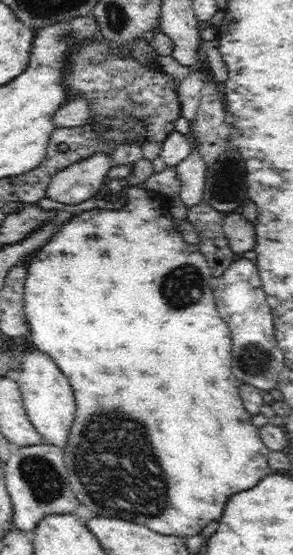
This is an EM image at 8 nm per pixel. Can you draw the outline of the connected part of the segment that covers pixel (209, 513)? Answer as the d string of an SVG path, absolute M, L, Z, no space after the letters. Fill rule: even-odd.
M124 186L122 189L124 195L126 195L126 205L122 209L102 209L95 208L90 211L82 211L80 215L72 216L69 221L59 224L54 236L36 253L33 253L28 259L27 263L27 276L25 279L24 288L24 313L29 325L30 339L38 350L45 353L48 357L54 360L54 363L60 368L60 371L68 378L70 385L72 385L72 391L74 399L76 399L76 419L74 419L74 427L71 426L69 439L66 441L66 447L64 447L64 459L66 467L68 467L68 477L70 480L71 488L73 489L74 496L78 498L80 504L84 503L88 509L92 509L96 515L106 515L106 517L120 517L120 519L128 521L136 521L140 525L146 525L147 528L161 533L162 535L173 535L178 537L187 538L188 536L194 536L200 534L202 529L210 523L210 521L218 521L220 515L222 515L222 509L226 505L226 501L238 493L238 491L246 491L246 489L252 489L264 475L270 473L270 466L268 466L268 454L271 452L259 436L259 427L252 424L250 415L243 404L241 395L239 394L239 379L234 375L231 361L233 357L233 341L230 335L229 325L222 319L220 312L217 310L214 297L214 277L210 264L204 257L204 254L200 251L198 244L193 245L188 243L184 236L178 231L175 220L170 213L170 199L167 196L160 194L159 191L146 190L144 187L138 186Z

